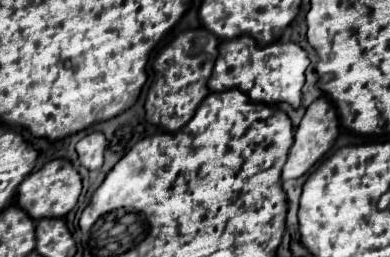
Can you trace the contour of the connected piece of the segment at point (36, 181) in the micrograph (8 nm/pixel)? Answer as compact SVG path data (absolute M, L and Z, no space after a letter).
M53 159L45 163L39 171L25 177L17 191L17 203L25 209L35 221L43 217L65 217L75 205L81 195L81 175L67 159Z

